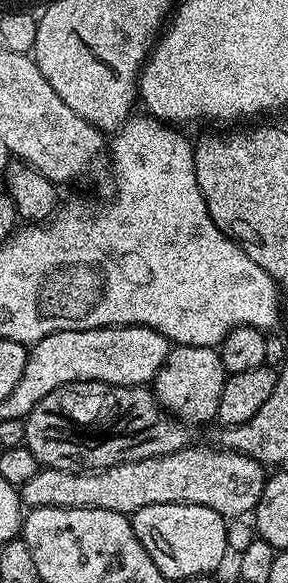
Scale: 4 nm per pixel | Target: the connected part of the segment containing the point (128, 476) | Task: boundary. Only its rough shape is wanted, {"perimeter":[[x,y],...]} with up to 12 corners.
{"perimeter":[[187,445],[99,471],[42,467],[31,507],[253,512],[263,464]]}

